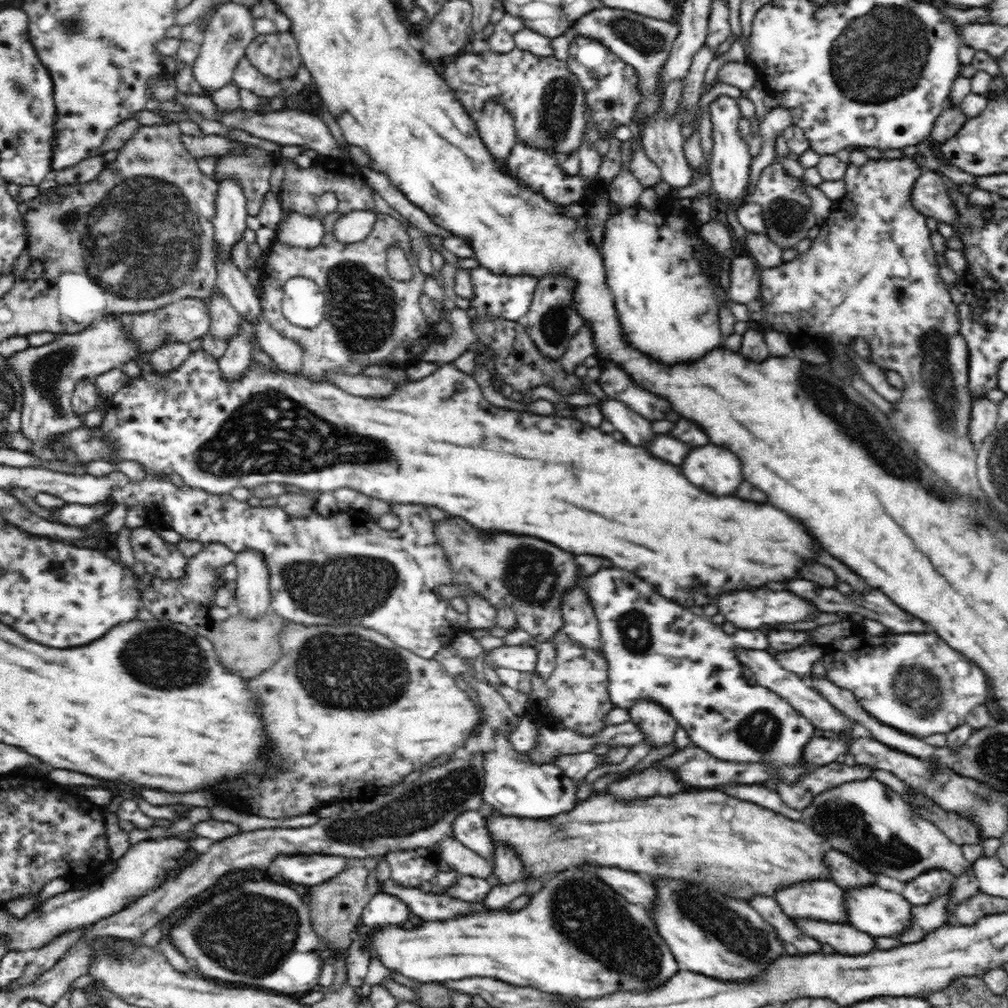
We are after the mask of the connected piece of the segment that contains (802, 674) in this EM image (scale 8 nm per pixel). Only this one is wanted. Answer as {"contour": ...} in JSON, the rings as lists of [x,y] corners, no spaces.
{"contour":[[[816,644],[800,645],[788,652],[777,652],[775,659],[782,668],[795,672],[800,679],[812,678],[813,666],[821,660],[821,650]]]}

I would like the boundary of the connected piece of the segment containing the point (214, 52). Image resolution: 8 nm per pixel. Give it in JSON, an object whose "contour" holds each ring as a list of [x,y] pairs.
{"contour":[[[228,2],[228,4],[218,6],[218,10],[215,11],[216,14],[210,16],[210,24],[200,34],[206,38],[199,38],[202,46],[199,46],[198,59],[191,66],[192,75],[200,85],[201,92],[209,94],[209,96],[223,86],[232,83],[234,69],[245,57],[246,47],[257,37],[254,28],[256,18],[246,8],[242,8],[234,2]]]}

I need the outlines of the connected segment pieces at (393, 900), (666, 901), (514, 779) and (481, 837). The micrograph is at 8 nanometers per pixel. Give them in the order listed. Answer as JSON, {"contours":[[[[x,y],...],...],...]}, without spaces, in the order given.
{"contours":[[[[380,892],[367,902],[361,920],[368,928],[383,929],[406,924],[410,912],[408,905],[397,896]]],[[[653,878],[654,902],[649,914],[670,947],[679,970],[723,981],[748,981],[778,957],[787,957],[776,929],[766,923],[747,901],[725,897],[703,885],[672,878]]],[[[502,733],[495,734],[496,750],[488,752],[484,762],[485,787],[481,793],[484,803],[506,817],[550,818],[569,813],[578,802],[578,782],[566,776],[555,764],[535,764],[527,754],[516,752]]],[[[466,812],[454,820],[455,839],[493,864],[495,850],[493,840],[486,830],[486,817],[479,812]]]]}

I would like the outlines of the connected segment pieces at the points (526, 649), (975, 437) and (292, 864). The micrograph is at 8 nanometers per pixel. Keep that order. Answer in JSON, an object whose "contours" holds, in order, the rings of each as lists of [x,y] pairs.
{"contours":[[[[527,644],[503,646],[490,651],[483,665],[490,668],[510,668],[520,672],[534,673],[538,662],[538,651]]],[[[974,398],[969,420],[969,437],[978,446],[995,428],[999,405],[984,398]]],[[[321,855],[314,856],[278,856],[274,864],[280,866],[284,878],[304,884],[316,886],[338,877],[344,870],[348,870],[354,860],[345,856]]]]}

